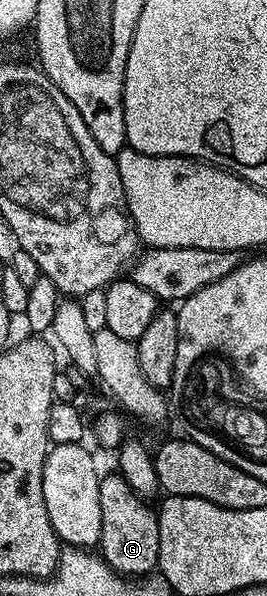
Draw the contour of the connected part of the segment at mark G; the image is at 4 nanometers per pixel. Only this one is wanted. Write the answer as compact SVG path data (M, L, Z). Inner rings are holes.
M120 474L101 476L99 486L99 514L103 517L99 555L120 576L140 578L157 568L159 558L158 513L133 492Z

